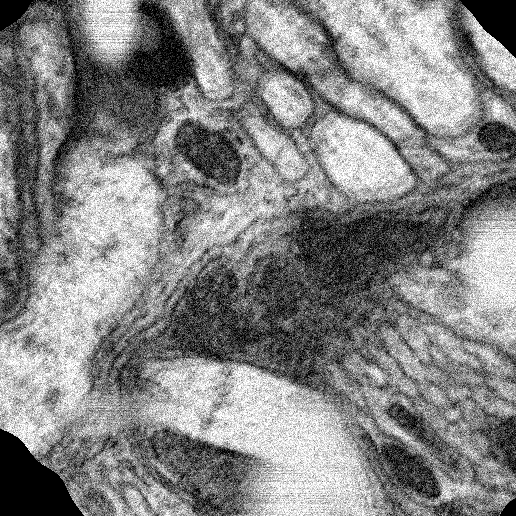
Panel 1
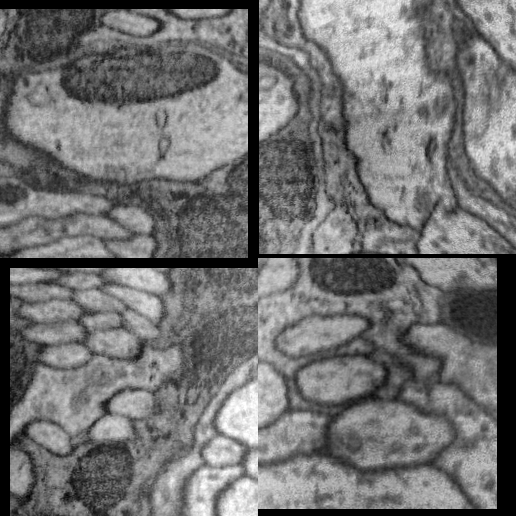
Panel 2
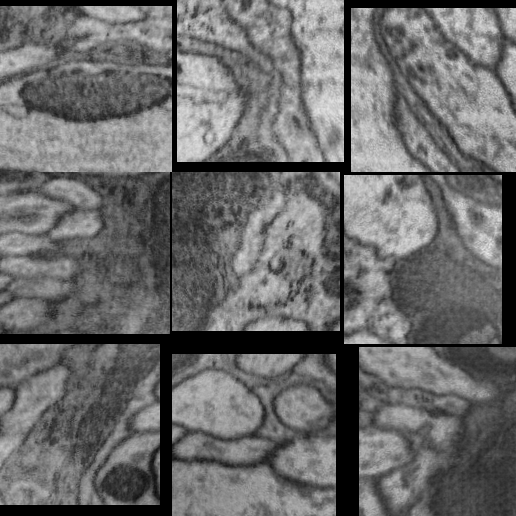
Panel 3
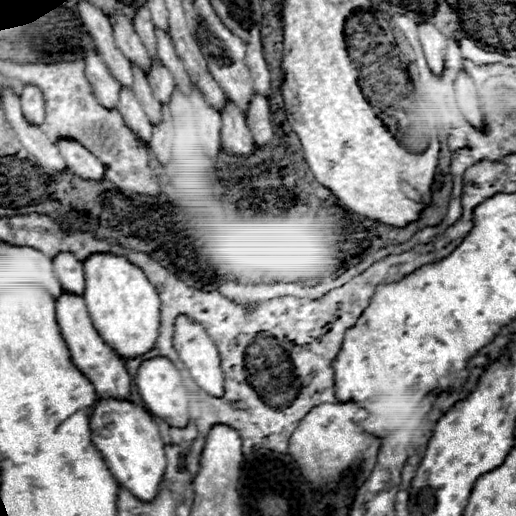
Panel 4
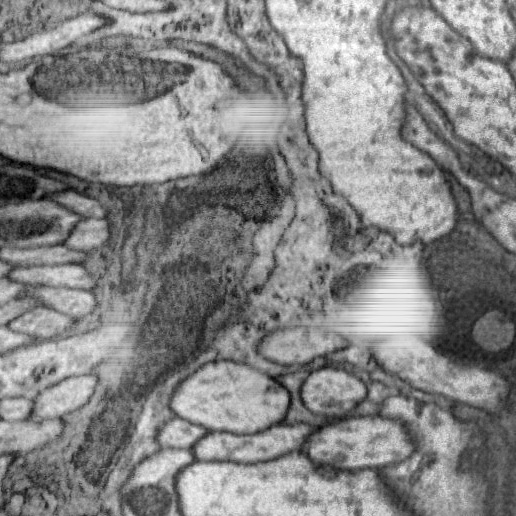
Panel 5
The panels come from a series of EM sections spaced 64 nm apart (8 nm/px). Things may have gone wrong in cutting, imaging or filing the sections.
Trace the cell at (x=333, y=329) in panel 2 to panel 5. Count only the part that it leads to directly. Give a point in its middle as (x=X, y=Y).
(x=287, y=346)

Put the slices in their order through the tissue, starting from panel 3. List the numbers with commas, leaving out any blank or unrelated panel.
3, 5, 1, 4, 2

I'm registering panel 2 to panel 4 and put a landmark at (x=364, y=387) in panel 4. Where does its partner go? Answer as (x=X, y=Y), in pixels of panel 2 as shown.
(x=411, y=206)

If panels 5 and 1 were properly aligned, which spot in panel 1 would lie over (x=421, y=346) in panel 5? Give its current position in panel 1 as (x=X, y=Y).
(x=203, y=80)

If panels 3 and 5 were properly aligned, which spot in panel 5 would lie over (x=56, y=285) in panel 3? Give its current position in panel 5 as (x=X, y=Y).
(x=53, y=297)

